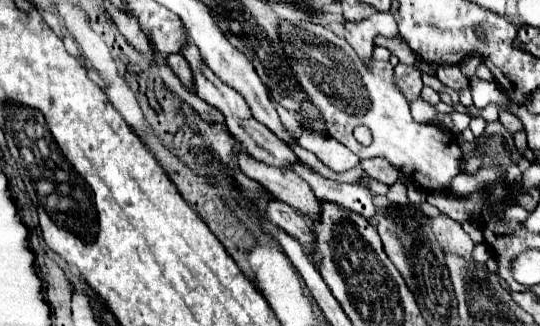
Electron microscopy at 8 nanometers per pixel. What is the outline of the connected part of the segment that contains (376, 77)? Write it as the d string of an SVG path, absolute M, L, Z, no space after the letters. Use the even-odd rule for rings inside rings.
M281 23L281 45L287 59L297 61L297 83L321 111L319 121L309 123L303 119L305 125L317 133L335 137L359 159L385 157L409 181L427 193L451 191L449 183L453 177L463 173L463 153L459 141L451 131L445 131L433 123L417 123L411 117L409 101L397 89L393 81L393 65L389 61L373 61L371 69L367 69L345 39L321 25L295 27L291 23ZM357 125L367 125L371 129L373 143L369 147L361 145L353 137L353 129Z

